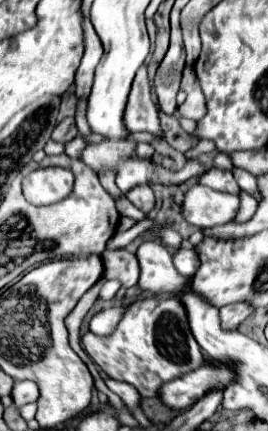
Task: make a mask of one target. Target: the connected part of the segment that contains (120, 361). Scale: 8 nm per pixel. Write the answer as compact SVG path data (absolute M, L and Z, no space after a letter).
M174 297L132 303L114 333L98 337L88 331L82 335L82 347L104 375L132 383L142 397L158 397L164 383L178 379L204 363L202 349L190 333L186 311Z

